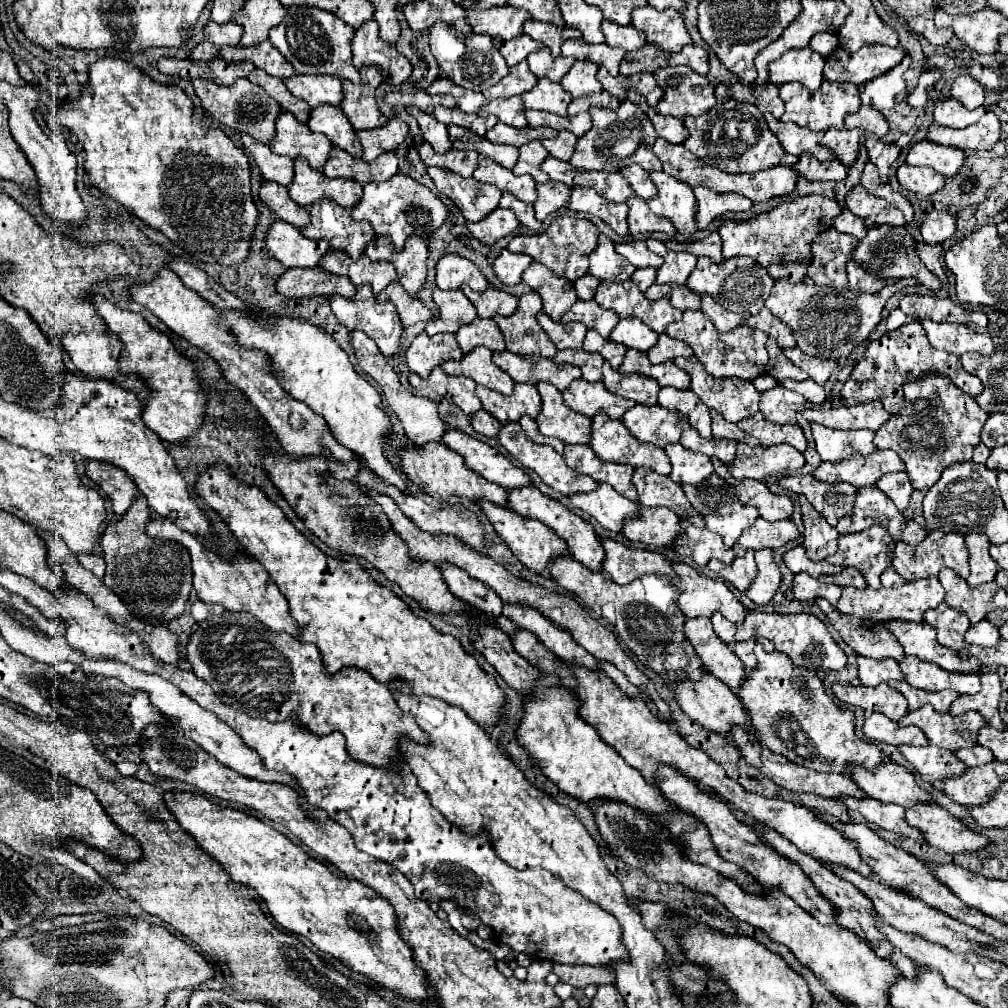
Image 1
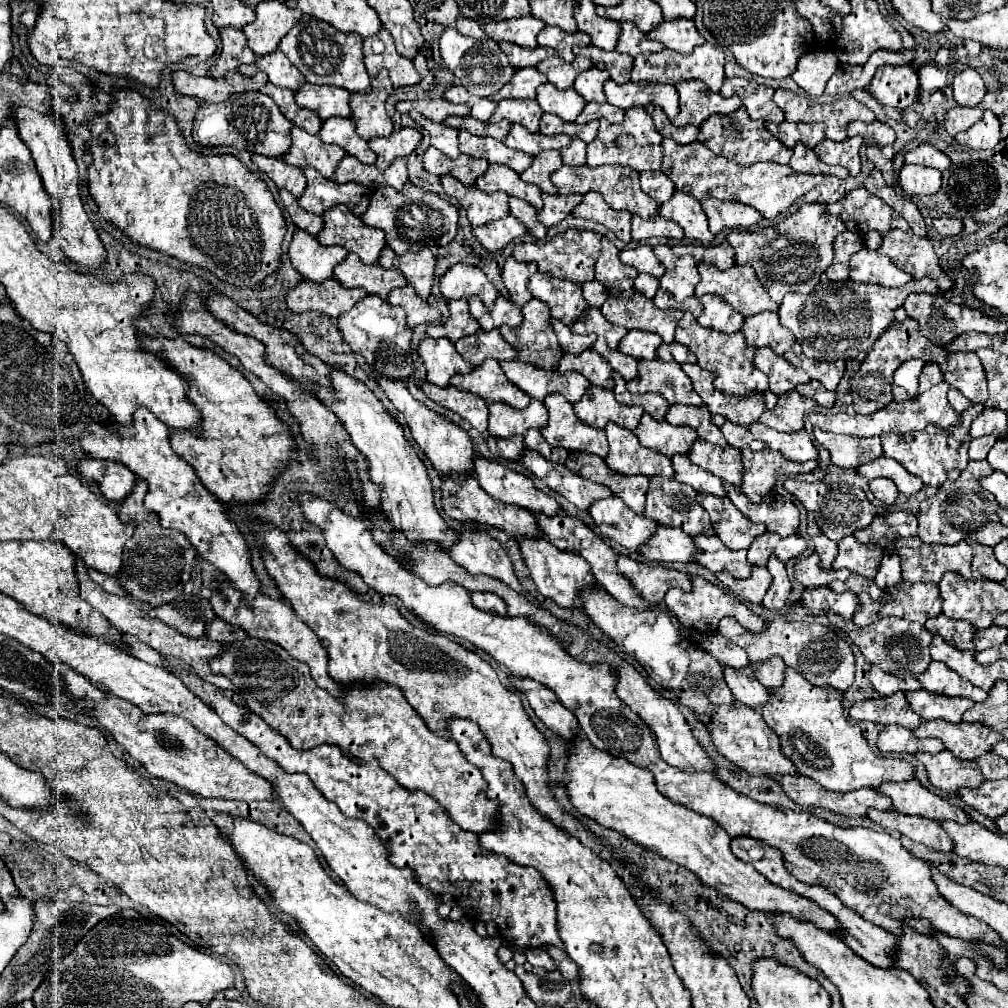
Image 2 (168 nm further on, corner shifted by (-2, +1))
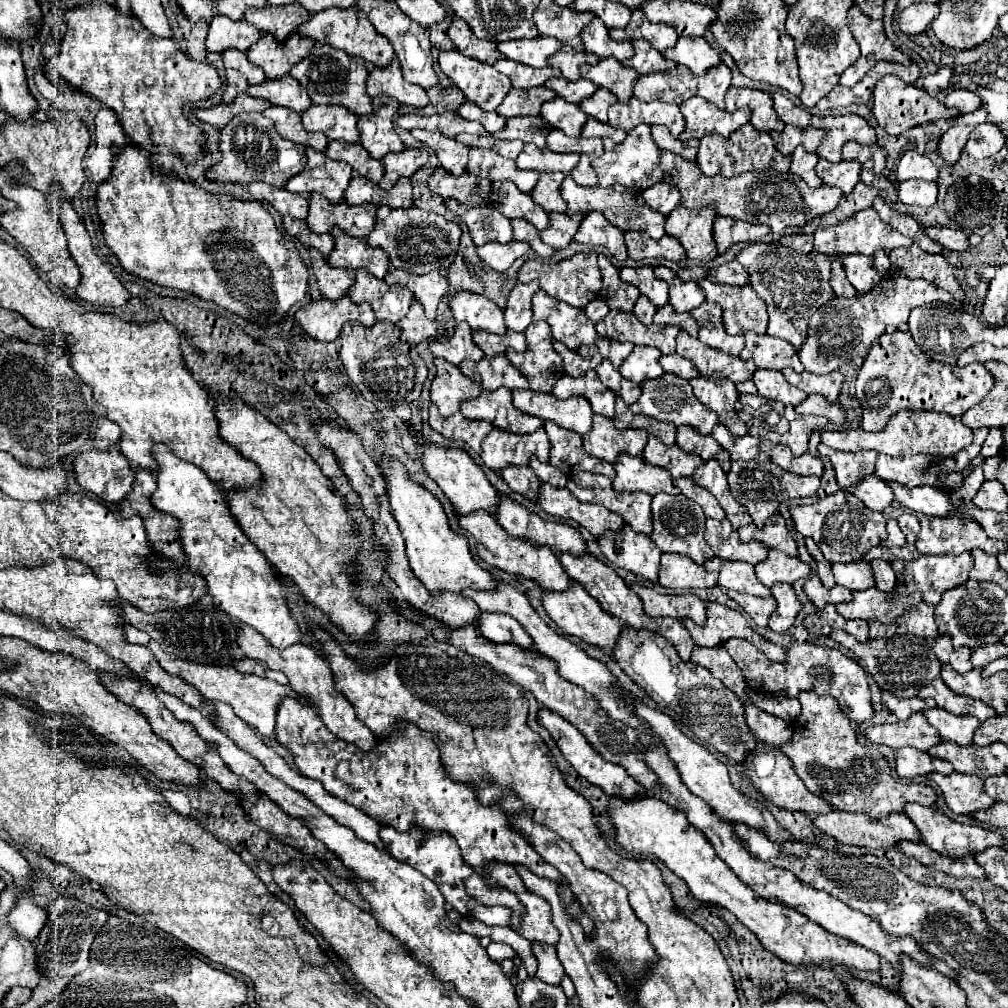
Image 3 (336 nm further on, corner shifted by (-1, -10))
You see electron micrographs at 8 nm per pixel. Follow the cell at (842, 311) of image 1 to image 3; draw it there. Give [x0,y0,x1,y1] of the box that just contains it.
[799,275,953,375]

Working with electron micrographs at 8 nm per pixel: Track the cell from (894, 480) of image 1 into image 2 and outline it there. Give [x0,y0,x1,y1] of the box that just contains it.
[868,478,898,506]

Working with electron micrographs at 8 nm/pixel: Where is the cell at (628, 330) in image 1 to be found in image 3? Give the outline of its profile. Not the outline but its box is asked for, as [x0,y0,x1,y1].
[619,347,663,383]

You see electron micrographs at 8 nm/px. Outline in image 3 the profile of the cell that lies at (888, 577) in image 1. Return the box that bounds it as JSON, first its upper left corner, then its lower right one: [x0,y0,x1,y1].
[871,559,895,593]

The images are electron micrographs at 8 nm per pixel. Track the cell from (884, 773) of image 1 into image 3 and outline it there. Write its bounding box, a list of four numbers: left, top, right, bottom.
[905,803,1003,857]

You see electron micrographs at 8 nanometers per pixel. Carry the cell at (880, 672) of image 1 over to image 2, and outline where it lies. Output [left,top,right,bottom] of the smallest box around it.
[870,668,920,696]

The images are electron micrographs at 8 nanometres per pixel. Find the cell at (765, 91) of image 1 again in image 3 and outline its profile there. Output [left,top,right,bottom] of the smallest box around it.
[725,87,785,131]

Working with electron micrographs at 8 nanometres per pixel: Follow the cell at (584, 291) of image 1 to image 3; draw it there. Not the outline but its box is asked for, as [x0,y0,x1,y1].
[585,299,609,323]

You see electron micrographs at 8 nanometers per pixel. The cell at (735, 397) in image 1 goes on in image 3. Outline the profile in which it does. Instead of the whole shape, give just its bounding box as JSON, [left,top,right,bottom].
[689,377,749,435]

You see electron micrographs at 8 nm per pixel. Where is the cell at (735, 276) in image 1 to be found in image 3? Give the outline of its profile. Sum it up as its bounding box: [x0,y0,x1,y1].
[699,279,767,335]

